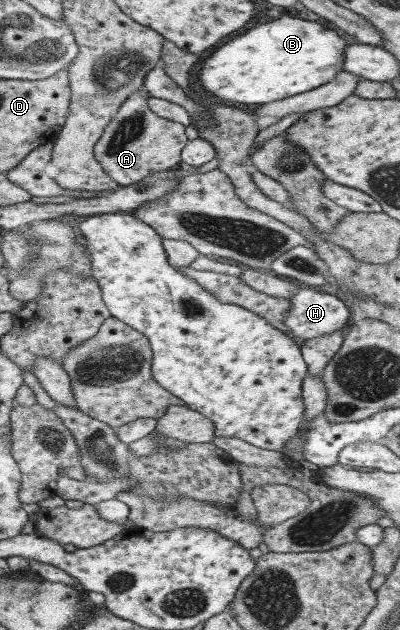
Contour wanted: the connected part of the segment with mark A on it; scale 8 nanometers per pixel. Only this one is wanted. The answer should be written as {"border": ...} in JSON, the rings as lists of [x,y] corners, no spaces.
{"border":[[[143,88],[128,95],[93,145],[94,159],[118,186],[127,186],[152,172],[174,170],[181,162],[181,151],[187,142],[184,126],[148,110],[148,98]]]}

